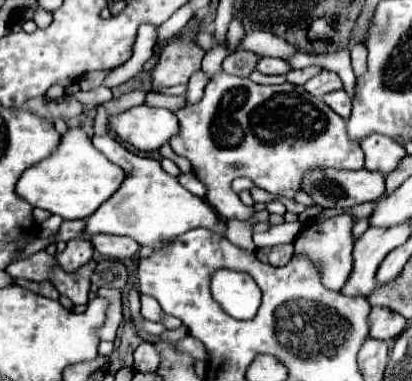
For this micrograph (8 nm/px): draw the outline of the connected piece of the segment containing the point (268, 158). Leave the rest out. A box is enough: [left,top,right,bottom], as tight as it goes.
[170,47,364,221]

